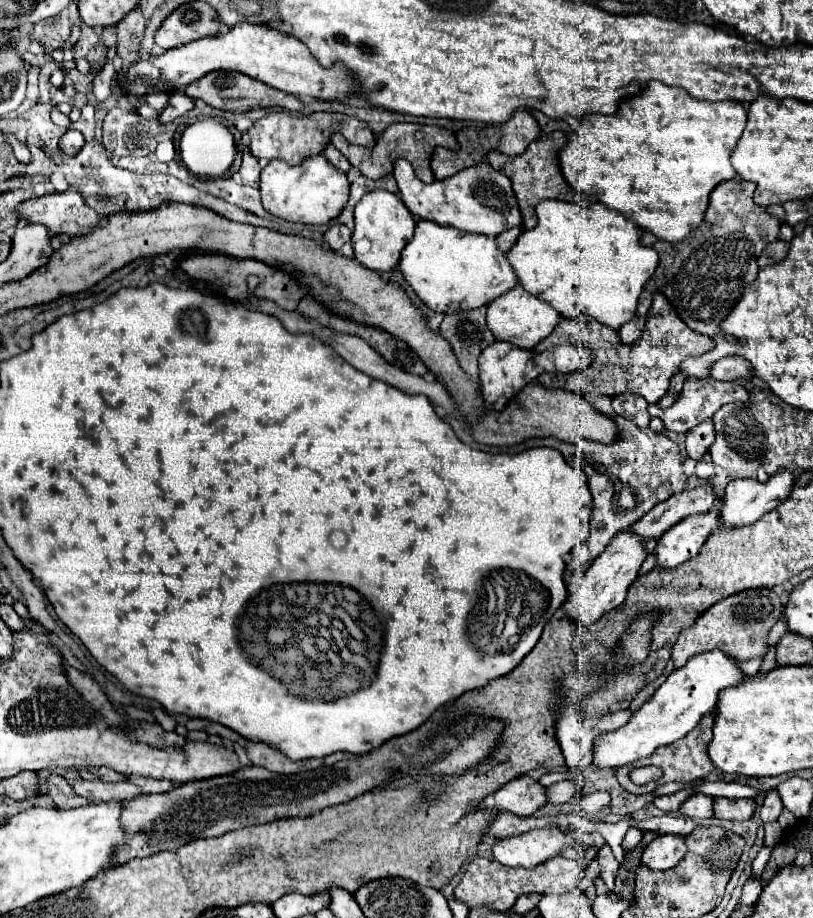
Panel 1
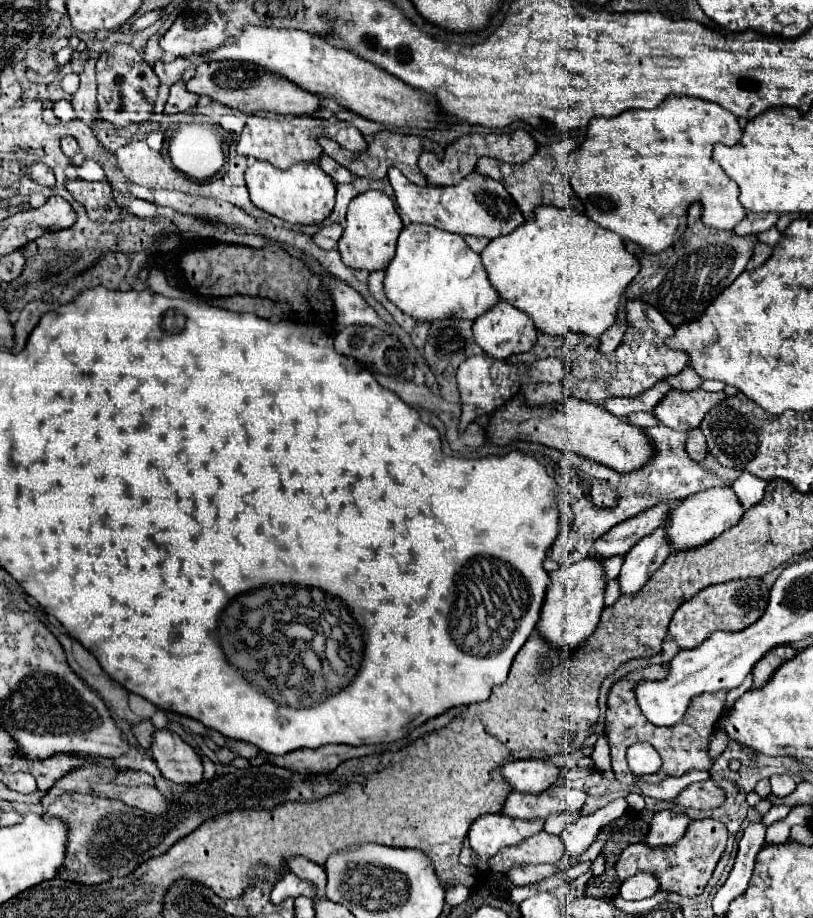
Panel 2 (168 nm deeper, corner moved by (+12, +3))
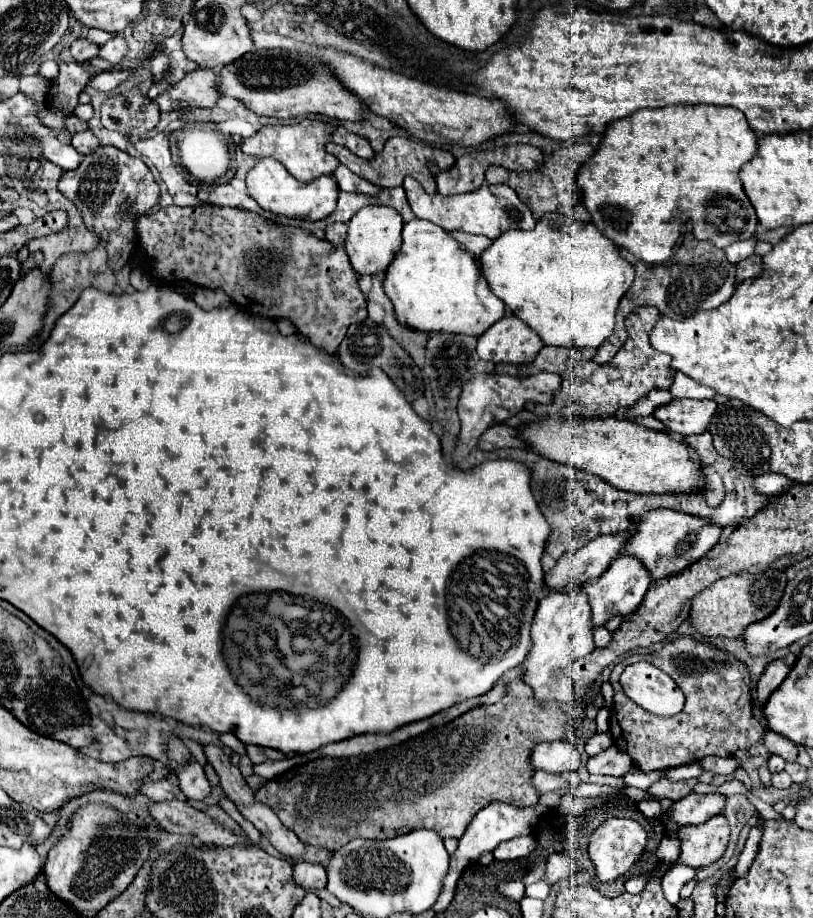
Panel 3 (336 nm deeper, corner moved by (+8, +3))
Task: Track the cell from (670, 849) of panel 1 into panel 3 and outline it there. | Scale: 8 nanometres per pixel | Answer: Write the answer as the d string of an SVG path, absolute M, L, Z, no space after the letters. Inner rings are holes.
M688 794L688 798L682 798L680 802L674 802L670 810L664 816L664 822L676 824L676 826L690 826L690 824L702 824L710 820L712 816L720 814L724 806L724 796L720 794Z

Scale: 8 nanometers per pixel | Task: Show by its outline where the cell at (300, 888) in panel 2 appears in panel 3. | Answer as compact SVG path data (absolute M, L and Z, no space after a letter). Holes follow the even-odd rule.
M310 862L294 864L292 882L298 884L298 886L302 886L304 890L326 888L326 870L324 870L324 866L310 864Z

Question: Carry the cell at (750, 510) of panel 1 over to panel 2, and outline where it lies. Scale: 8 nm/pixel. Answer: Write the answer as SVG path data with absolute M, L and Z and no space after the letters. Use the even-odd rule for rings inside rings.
M710 488L704 492L690 494L688 498L680 500L674 510L670 510L666 518L666 532L672 552L686 552L704 546L706 542L720 536L724 530L732 528L736 522L740 522L744 510L734 494L732 488Z

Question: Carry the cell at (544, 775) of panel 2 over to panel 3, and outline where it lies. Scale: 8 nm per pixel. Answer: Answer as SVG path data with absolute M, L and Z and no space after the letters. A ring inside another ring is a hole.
M544 742L538 744L530 756L530 764L534 770L544 770L550 774L574 772L580 766L580 754L574 744L562 742Z

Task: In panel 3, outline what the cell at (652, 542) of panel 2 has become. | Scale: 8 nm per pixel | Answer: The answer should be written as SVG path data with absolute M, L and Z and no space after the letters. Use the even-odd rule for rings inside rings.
M620 554L620 556L610 564L610 570L604 572L604 574L598 578L596 584L584 588L584 592L586 592L588 598L590 598L594 626L606 624L608 618L614 616L614 614L622 614L622 616L632 614L632 612L640 606L640 602L642 602L648 586L650 586L648 568L644 570L644 564L642 564L638 558L634 558L632 554Z

